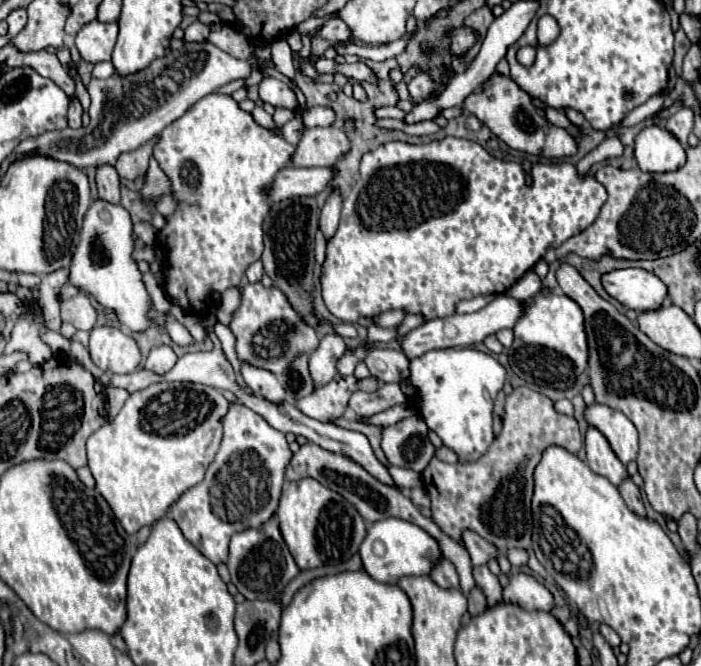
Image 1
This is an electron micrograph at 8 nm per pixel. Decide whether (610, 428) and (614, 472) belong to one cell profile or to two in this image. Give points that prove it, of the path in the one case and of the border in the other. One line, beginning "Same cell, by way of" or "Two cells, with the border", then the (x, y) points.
Two cells, with the border (589, 426), (598, 429), (608, 439), (608, 443), (612, 446), (616, 457), (626, 466)

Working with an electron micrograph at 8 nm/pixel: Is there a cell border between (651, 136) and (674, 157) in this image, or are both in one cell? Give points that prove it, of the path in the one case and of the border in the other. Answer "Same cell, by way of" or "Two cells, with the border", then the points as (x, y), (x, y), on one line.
Same cell, by way of (674, 156)

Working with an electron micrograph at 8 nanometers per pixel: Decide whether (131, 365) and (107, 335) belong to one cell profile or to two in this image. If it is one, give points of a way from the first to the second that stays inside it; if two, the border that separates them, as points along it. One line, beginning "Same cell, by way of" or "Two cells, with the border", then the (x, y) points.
Same cell, by way of (117, 351)

